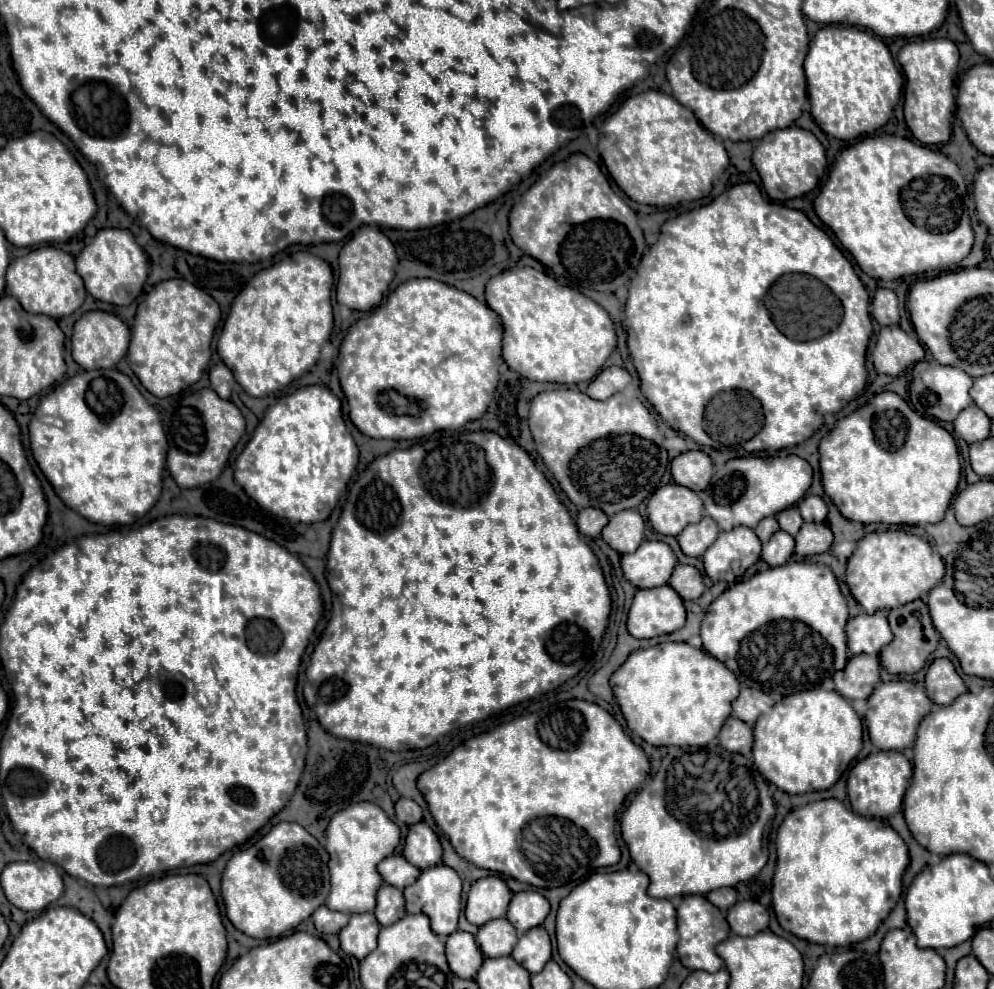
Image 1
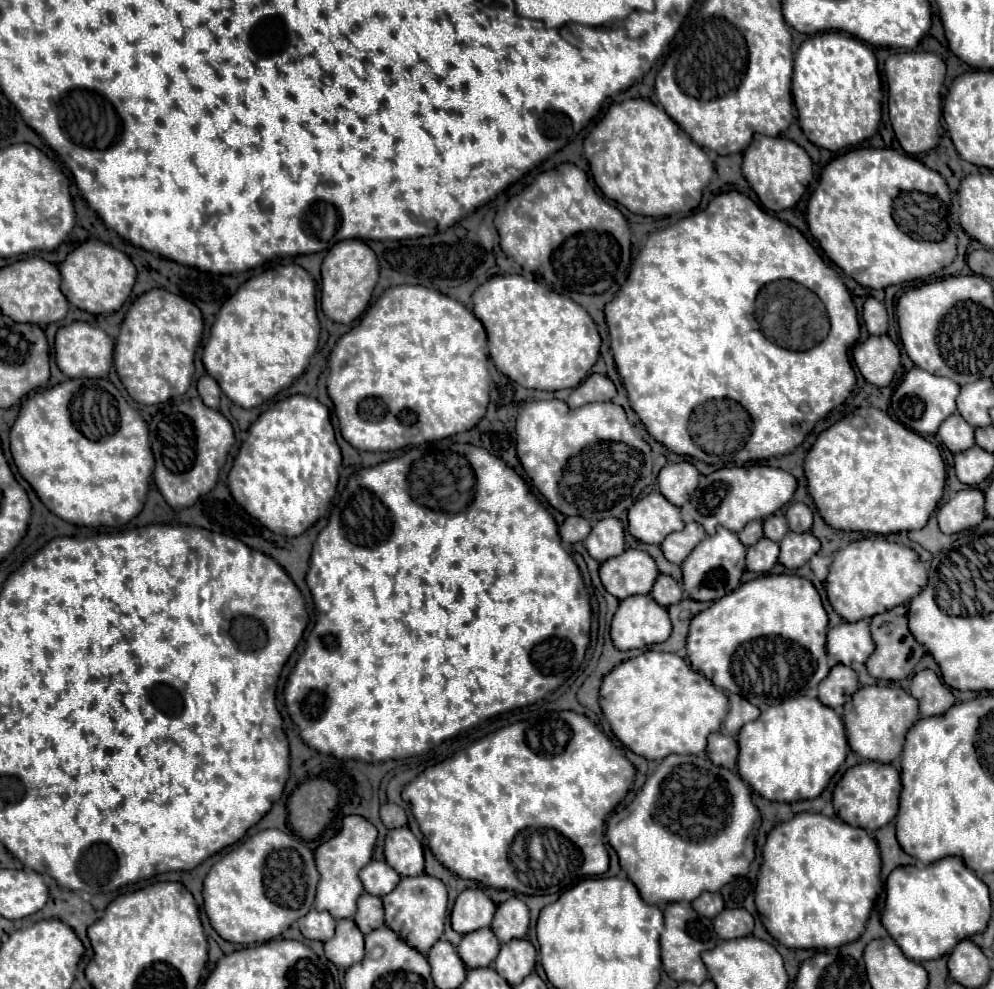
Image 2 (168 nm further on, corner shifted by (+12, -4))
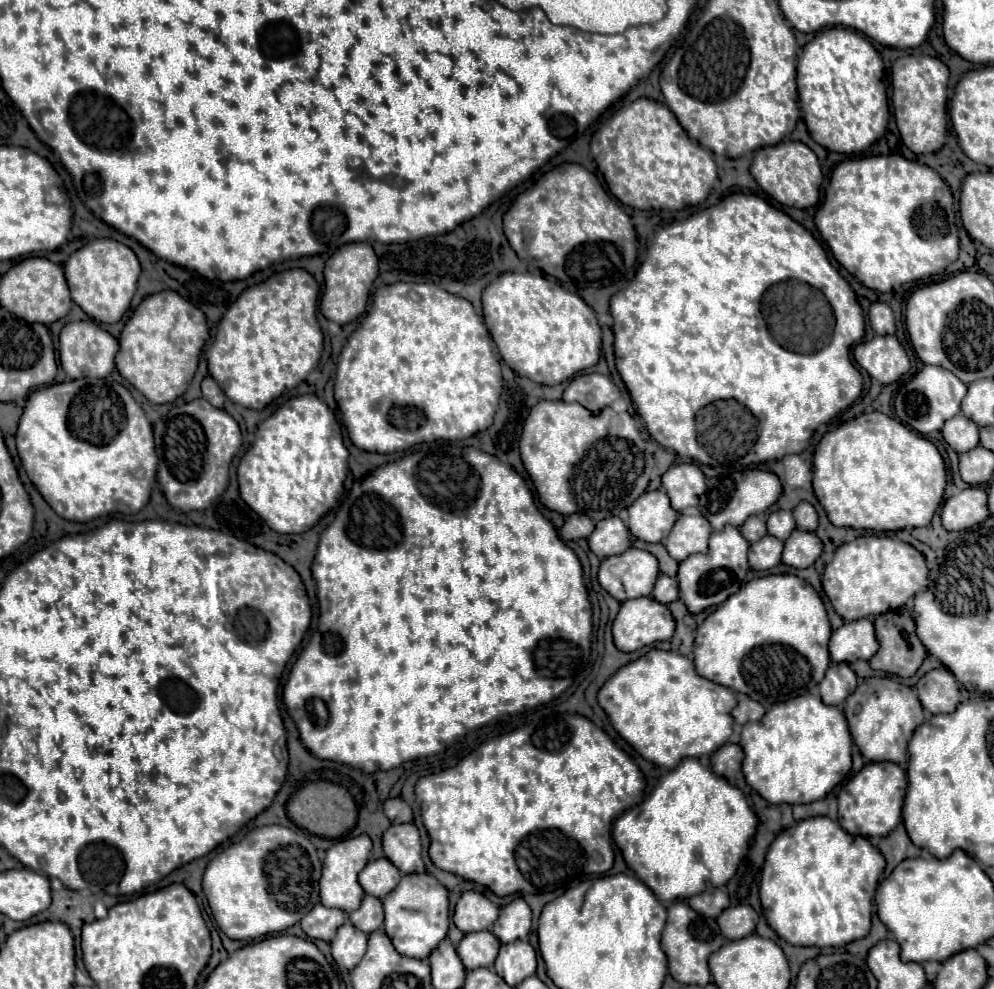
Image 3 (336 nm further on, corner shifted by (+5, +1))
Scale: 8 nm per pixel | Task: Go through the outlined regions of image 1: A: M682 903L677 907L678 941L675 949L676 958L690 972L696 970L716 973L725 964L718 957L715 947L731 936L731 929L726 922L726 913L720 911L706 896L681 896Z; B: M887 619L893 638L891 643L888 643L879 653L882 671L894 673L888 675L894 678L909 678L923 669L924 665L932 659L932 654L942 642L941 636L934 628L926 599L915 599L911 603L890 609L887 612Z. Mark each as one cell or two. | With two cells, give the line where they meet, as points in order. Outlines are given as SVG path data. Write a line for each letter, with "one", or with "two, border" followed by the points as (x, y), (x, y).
A: one
B: one

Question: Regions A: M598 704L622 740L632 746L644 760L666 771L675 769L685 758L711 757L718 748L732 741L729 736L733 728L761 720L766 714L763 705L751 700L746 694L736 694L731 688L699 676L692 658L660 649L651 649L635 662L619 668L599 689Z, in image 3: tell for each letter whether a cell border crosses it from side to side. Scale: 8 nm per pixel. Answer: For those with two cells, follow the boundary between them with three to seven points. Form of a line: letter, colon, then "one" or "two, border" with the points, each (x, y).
A: two, border (737, 694), (737, 702), (730, 711), (735, 726)

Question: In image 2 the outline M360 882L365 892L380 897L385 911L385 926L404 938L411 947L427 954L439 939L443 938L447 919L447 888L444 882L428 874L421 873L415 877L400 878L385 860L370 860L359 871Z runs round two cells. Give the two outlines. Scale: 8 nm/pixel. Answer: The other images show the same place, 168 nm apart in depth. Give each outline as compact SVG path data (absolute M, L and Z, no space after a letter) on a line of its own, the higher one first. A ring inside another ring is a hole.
M370 860L368 865L359 871L359 876L365 892L380 898L388 896L401 881L399 873L385 860Z
M428 874L401 878L388 896L381 898L385 911L385 926L404 938L411 947L427 954L439 939L443 938L447 919L447 888L444 882Z

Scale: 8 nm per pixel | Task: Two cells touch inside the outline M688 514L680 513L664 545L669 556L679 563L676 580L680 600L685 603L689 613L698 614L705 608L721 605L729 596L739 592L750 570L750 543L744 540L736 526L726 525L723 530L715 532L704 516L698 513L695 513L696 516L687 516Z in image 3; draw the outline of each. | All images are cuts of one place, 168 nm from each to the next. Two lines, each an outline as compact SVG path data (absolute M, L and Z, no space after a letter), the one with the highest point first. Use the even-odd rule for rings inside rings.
M680 513L671 533L664 541L665 549L671 558L681 563L691 554L706 553L712 533L711 524L698 513L696 516L687 516L689 513Z
M726 525L726 528L719 532L712 531L706 553L691 554L679 563L676 580L680 600L685 603L689 613L698 614L705 608L721 605L729 596L739 592L750 570L749 545L738 527Z

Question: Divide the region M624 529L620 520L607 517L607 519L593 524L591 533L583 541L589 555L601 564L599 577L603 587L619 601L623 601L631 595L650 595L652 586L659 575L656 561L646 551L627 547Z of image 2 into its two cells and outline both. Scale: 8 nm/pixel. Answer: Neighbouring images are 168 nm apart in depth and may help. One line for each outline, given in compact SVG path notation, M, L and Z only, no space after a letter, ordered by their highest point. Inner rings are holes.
M607 517L593 524L583 544L589 555L601 564L607 559L620 556L628 548L624 529L620 520Z
M627 548L620 556L607 559L599 569L603 587L619 601L631 595L650 595L659 575L656 561L636 548Z

